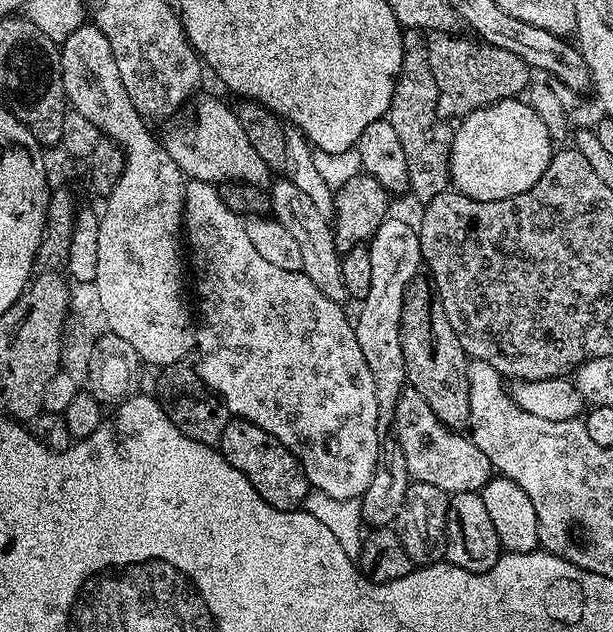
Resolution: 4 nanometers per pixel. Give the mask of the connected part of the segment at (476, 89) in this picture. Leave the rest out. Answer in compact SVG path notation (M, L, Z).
M432 31L425 36L428 65L432 69L432 77L436 77L439 96L444 100L445 110L447 107L457 117L497 103L499 99L517 99L532 83L531 68L516 57L516 53L469 38L461 39L458 33L449 31Z

